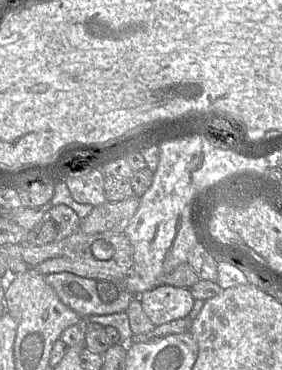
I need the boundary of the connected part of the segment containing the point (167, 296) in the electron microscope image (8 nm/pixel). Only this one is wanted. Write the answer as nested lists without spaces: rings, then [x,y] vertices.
[[[170,285],[156,286],[140,295],[143,311],[155,326],[185,318],[194,301],[189,289]]]

